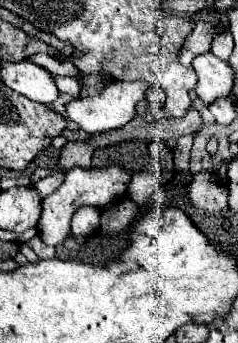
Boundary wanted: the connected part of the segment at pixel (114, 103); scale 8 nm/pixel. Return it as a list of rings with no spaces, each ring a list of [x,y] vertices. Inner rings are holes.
[[[110,82],[98,96],[90,96],[90,98],[78,98],[66,104],[68,110],[68,118],[74,120],[82,130],[86,132],[106,132],[106,130],[114,130],[114,128],[122,128],[126,122],[130,122],[136,112],[134,112],[134,104],[138,104],[138,100],[142,100],[142,96],[150,90],[148,82]]]

